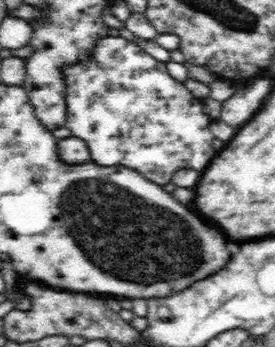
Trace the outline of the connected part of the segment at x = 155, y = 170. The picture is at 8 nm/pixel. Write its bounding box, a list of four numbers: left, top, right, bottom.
[60,36,215,185]

